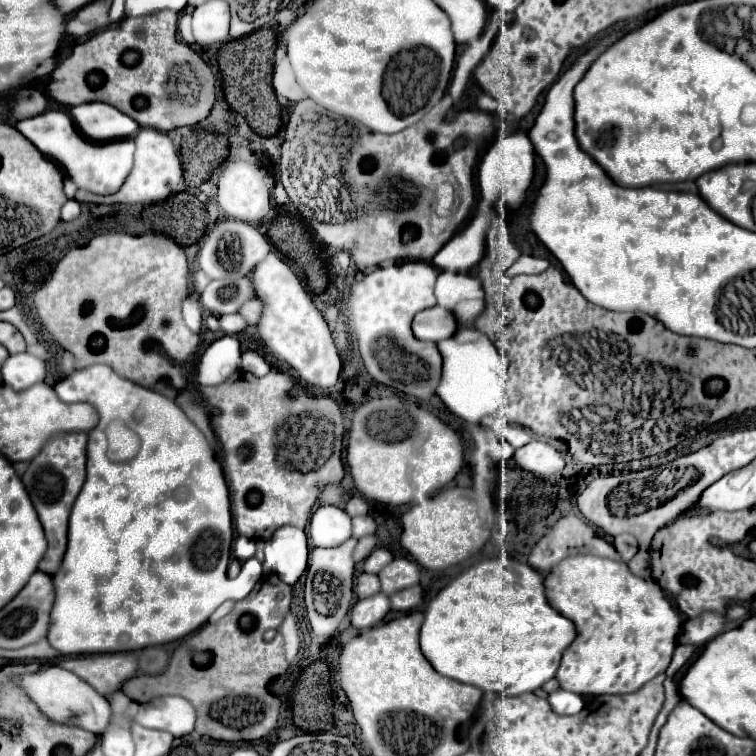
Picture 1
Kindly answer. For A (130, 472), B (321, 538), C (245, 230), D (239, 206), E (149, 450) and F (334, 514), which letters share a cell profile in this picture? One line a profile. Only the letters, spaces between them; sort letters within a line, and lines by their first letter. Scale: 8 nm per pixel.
A E
B F
C
D

